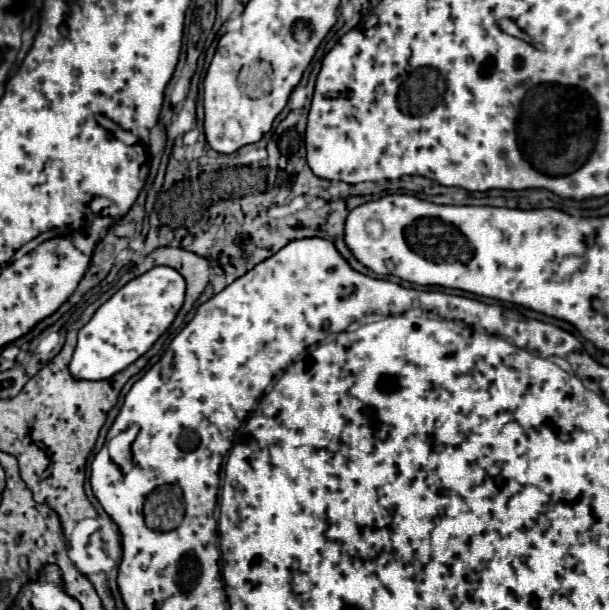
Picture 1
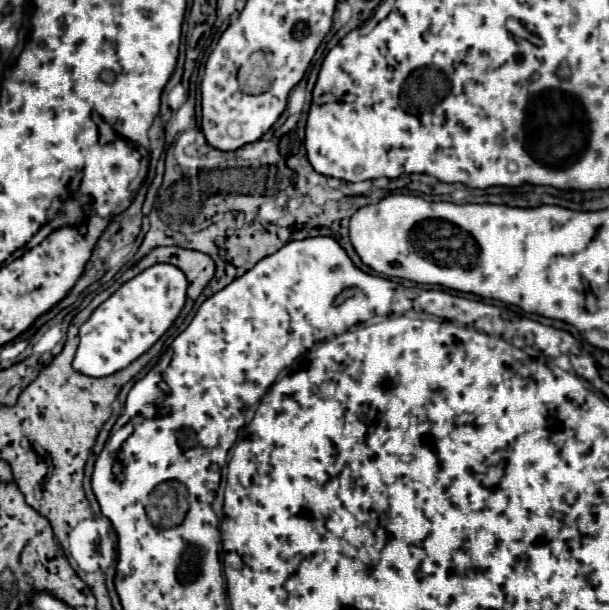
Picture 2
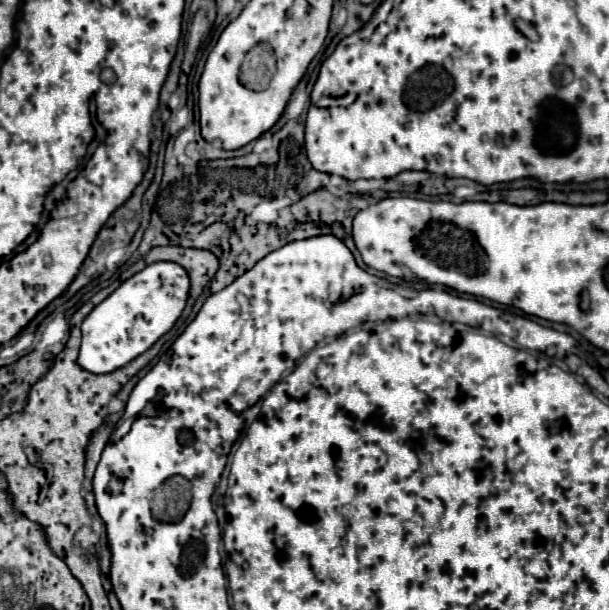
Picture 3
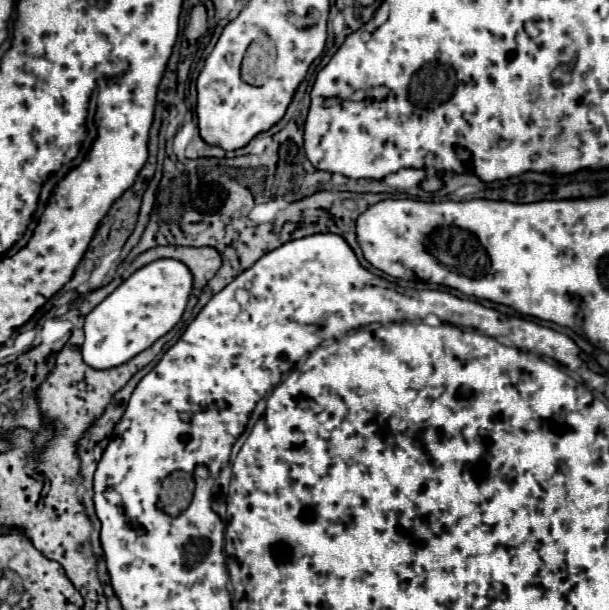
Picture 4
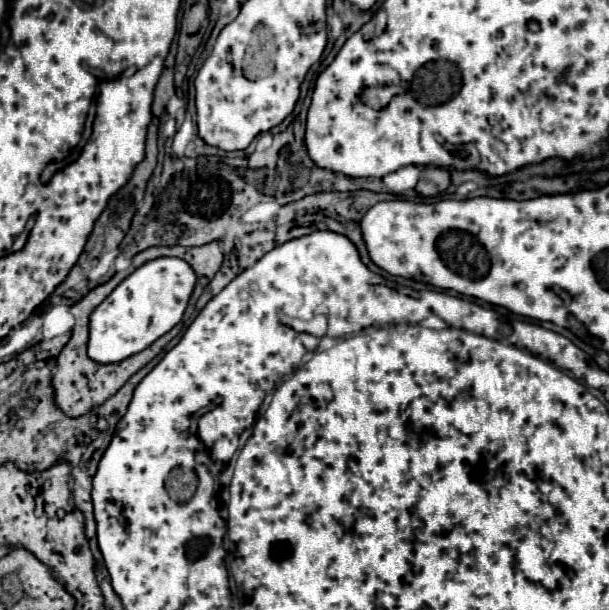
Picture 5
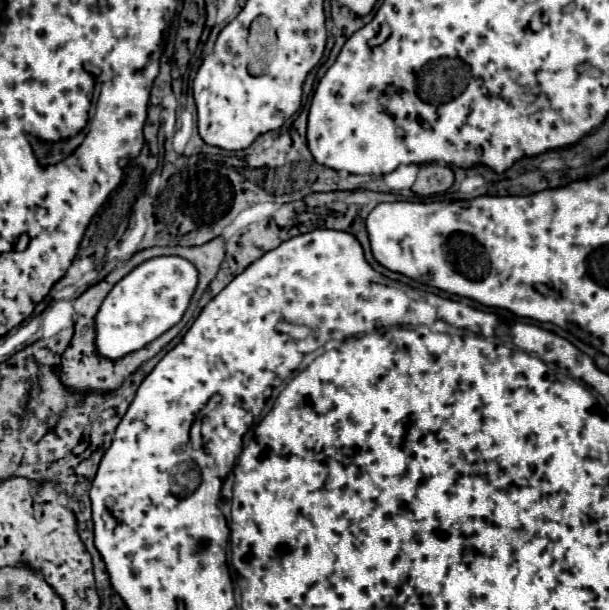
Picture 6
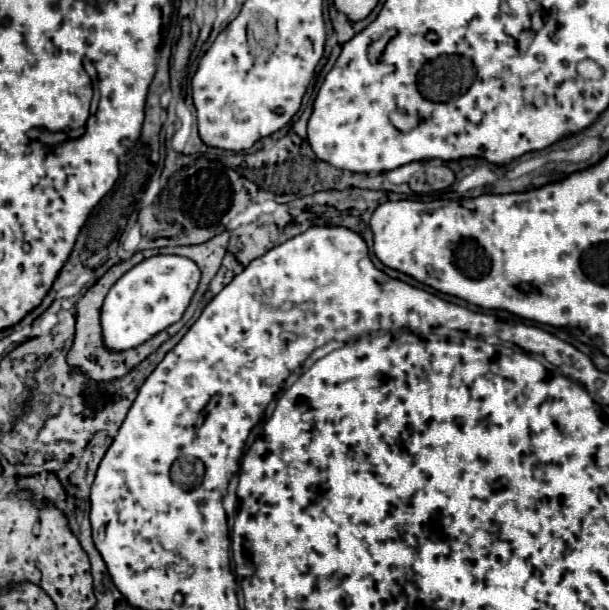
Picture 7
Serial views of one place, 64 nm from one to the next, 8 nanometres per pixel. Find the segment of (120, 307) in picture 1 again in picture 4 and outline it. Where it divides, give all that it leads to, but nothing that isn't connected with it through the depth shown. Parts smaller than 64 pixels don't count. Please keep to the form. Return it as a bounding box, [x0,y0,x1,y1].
[82,258,192,370]

